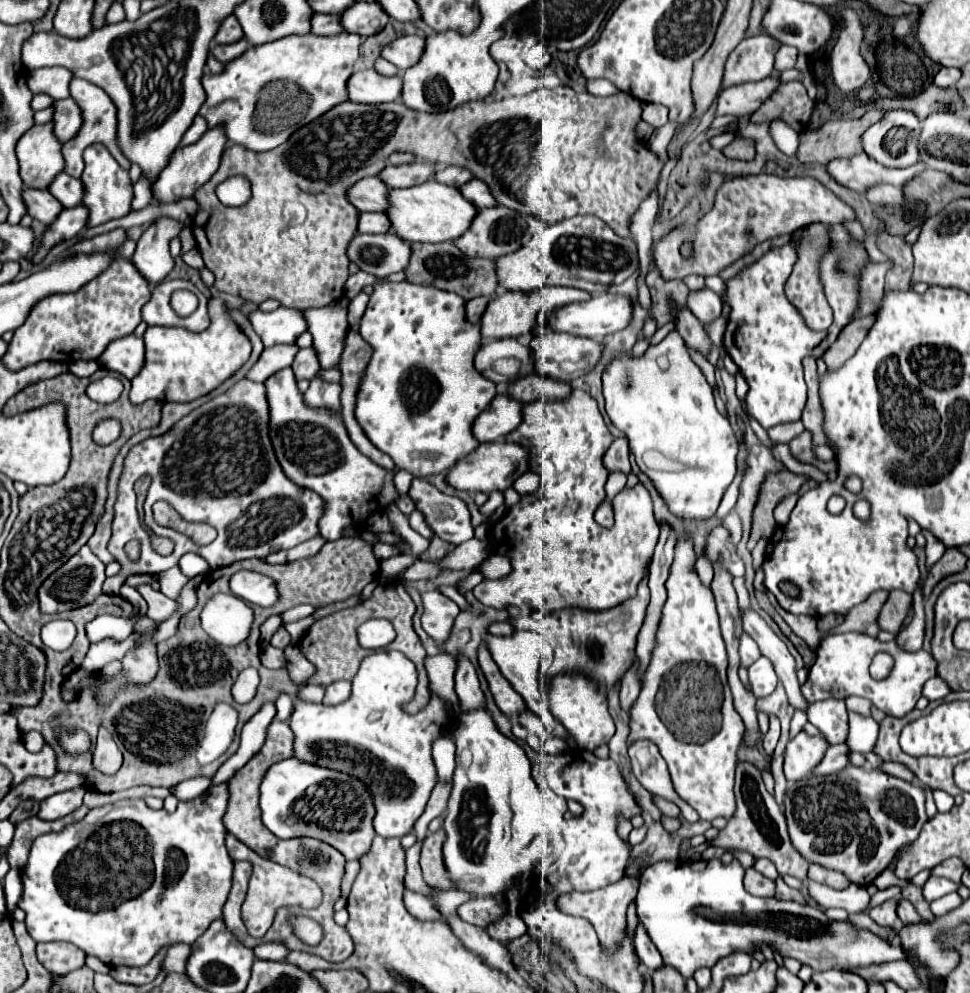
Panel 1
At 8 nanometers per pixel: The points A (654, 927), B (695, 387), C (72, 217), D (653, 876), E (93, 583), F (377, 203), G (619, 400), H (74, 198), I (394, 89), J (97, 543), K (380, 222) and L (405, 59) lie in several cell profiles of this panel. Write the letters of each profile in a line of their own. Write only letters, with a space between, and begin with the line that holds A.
A D
B G
C
E
F
H
I
J
K
L

